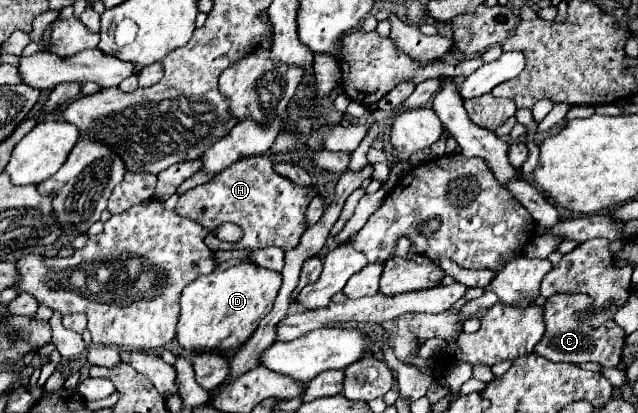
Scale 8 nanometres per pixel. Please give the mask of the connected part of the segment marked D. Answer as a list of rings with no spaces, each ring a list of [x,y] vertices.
[[[228,260],[216,266],[212,274],[198,276],[188,284],[180,298],[180,320],[176,340],[184,350],[216,352],[240,348],[258,328],[260,320],[272,310],[280,290],[280,274],[268,272],[258,264]]]

